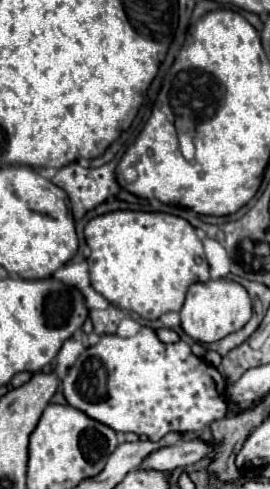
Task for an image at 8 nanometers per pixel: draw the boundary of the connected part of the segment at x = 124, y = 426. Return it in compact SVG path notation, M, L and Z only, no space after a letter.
M147 326L131 338L117 334L105 334L95 346L89 346L69 368L63 378L63 396L67 404L87 412L93 420L107 424L115 432L145 434L149 440L159 440L167 432L197 432L209 426L213 420L227 416L229 404L225 400L225 380L219 372L197 358L185 342L163 344L155 332Z

